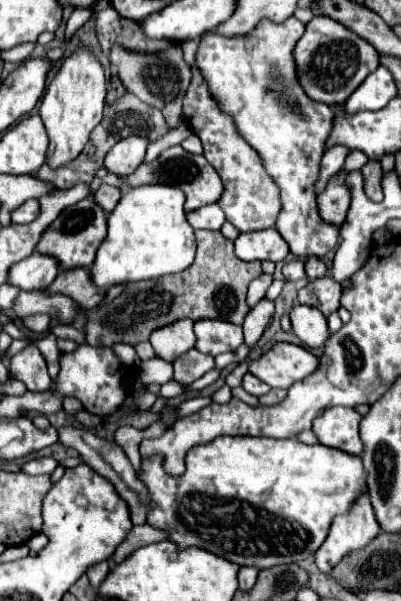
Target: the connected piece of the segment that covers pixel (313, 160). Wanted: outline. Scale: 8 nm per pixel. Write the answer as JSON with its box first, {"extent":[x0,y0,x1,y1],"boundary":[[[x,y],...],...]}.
{"extent":[195,16,341,258],"boundary":[[[295,16],[287,18],[283,24],[275,24],[269,20],[263,20],[251,34],[241,38],[223,38],[213,32],[203,34],[199,50],[197,50],[197,62],[195,66],[205,76],[211,94],[219,102],[221,110],[231,114],[235,118],[235,126],[239,134],[261,154],[263,166],[269,172],[269,176],[277,182],[281,190],[281,202],[283,210],[277,218],[275,230],[285,238],[291,252],[299,258],[305,256],[325,256],[329,250],[333,250],[339,242],[341,228],[335,224],[329,224],[321,218],[317,208],[317,194],[315,194],[315,182],[319,178],[321,170],[321,158],[325,154],[327,138],[333,130],[333,108],[327,104],[319,104],[307,98],[307,94],[297,84],[295,76],[295,62],[291,56],[293,46],[303,36],[305,24],[297,20]]]}

